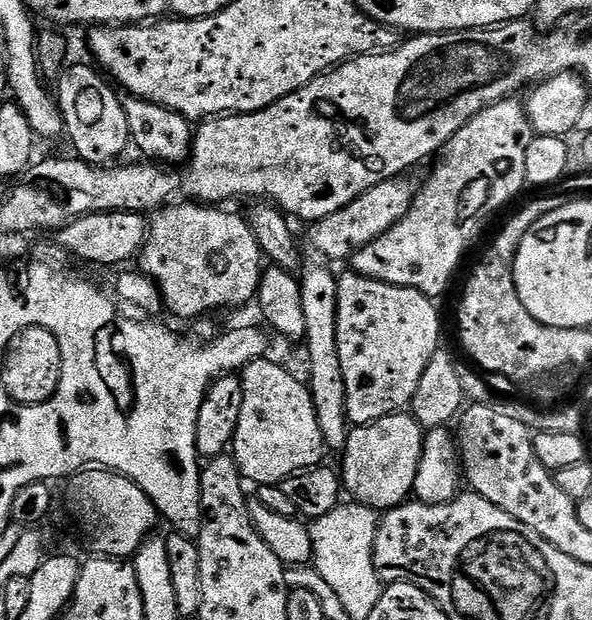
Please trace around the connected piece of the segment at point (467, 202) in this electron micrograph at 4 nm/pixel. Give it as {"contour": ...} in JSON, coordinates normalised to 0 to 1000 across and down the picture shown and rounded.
{"contour":[[[875,156],[806,181],[742,244],[735,269],[715,302],[706,302],[688,347],[662,371],[605,403],[596,418],[598,440],[666,461],[696,461],[742,484],[802,376],[892,298],[887,245],[899,221],[897,195]]]}

